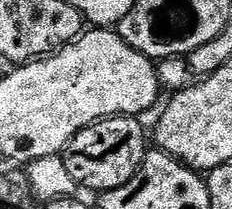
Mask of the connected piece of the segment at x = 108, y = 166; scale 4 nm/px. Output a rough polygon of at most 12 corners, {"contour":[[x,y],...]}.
{"contour":[[139,116],[107,117],[63,154],[77,186],[117,189],[146,152]]}

